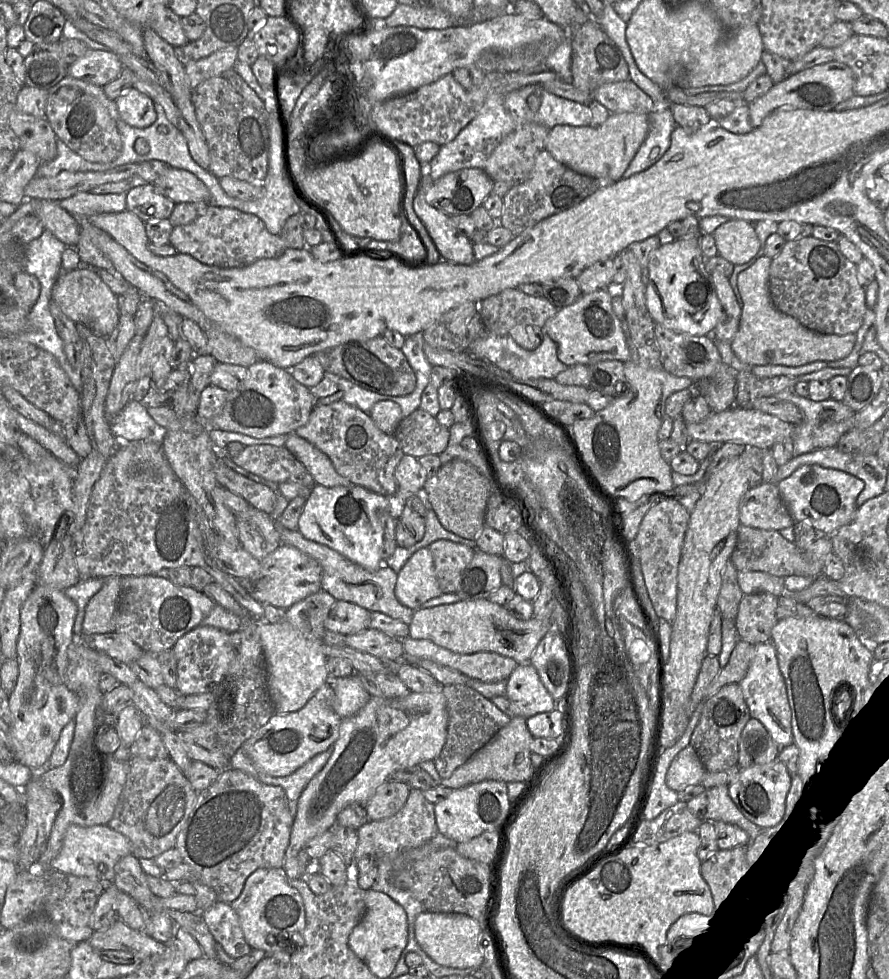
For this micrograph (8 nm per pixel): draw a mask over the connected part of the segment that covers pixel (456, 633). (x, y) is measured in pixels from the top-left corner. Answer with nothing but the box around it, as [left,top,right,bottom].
[409,599,551,663]

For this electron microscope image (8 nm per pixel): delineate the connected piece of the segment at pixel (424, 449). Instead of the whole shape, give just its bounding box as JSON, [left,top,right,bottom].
[394,408,449,458]

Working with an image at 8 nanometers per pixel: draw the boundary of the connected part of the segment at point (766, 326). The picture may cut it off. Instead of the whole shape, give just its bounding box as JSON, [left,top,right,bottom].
[730,255,855,366]

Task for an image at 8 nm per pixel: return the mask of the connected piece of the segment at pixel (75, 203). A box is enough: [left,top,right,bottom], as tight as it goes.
[59,192,127,219]

